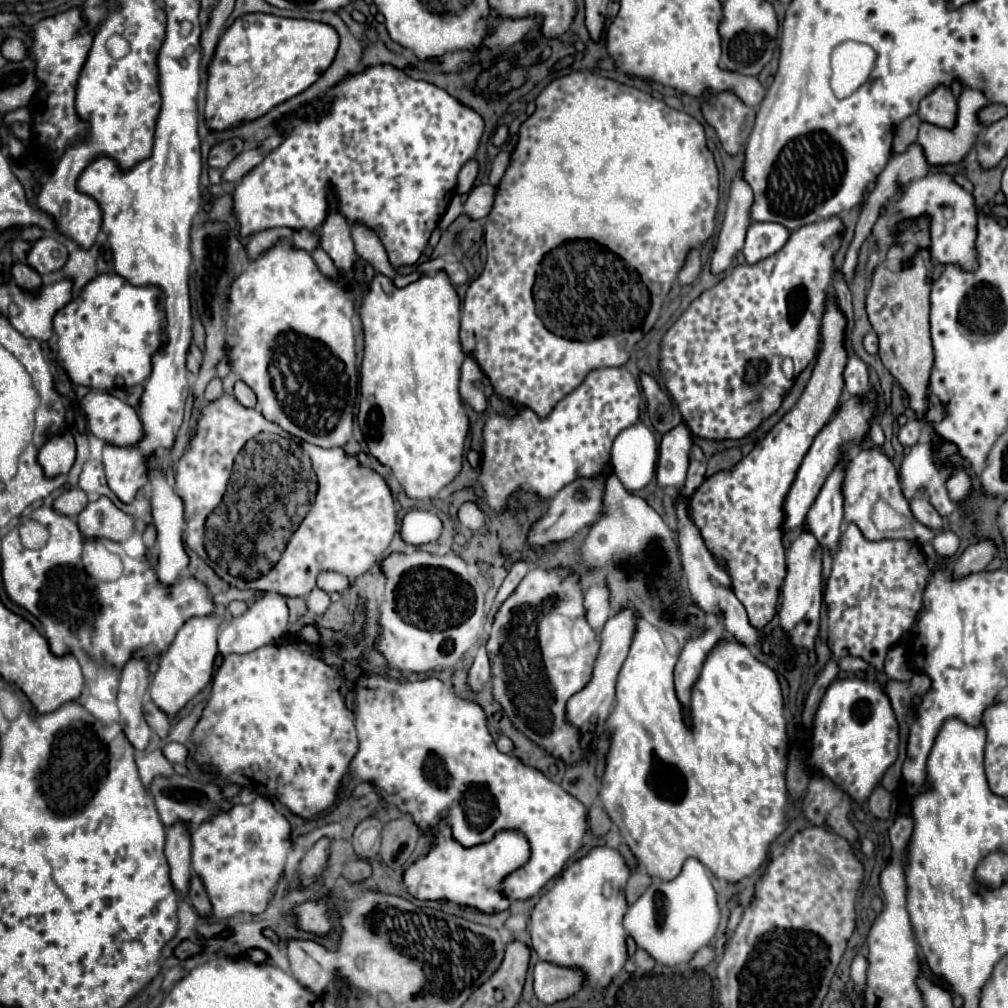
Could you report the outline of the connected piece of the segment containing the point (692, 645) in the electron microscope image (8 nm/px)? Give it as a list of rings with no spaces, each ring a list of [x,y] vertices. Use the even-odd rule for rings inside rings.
[[[716,615],[716,625],[704,629],[700,635],[688,639],[680,657],[678,657],[678,663],[674,669],[674,685],[676,685],[678,701],[684,707],[684,723],[686,725],[692,725],[690,723],[690,709],[688,709],[692,687],[700,677],[700,669],[702,669],[708,653],[724,639],[728,639],[728,633],[726,633],[722,617]]]

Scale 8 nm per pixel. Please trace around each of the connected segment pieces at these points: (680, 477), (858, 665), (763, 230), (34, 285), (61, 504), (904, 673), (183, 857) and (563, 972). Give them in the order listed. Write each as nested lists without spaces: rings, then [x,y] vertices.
[[[684,423],[670,429],[662,437],[656,467],[656,479],[660,487],[674,487],[674,489],[684,487],[690,447],[692,447],[692,433]]]
[[[842,657],[840,661],[838,661],[838,665],[840,665],[840,669],[844,669],[844,671],[868,671],[870,669],[870,665],[864,661],[864,659],[860,659],[860,657]]]
[[[750,223],[744,243],[744,259],[754,265],[774,255],[788,241],[788,229],[780,223]]]
[[[14,261],[12,263],[12,269],[10,269],[14,281],[18,283],[18,287],[26,289],[26,291],[36,291],[40,285],[42,285],[42,279],[40,275],[26,263],[20,263],[20,261]]]
[[[80,487],[68,489],[66,493],[62,493],[54,501],[54,509],[60,511],[62,515],[70,515],[70,517],[78,517],[84,511],[86,505],[88,505],[88,497]]]
[[[896,643],[888,655],[886,655],[886,665],[884,665],[884,671],[890,679],[896,679],[896,681],[908,681],[912,677],[912,671],[908,669],[906,665],[906,659],[904,659],[904,645],[902,643]]]
[[[176,823],[166,829],[166,859],[174,889],[186,895],[190,883],[190,833],[186,823]]]
[[[536,963],[534,967],[534,993],[542,1003],[556,1003],[568,999],[576,991],[584,987],[584,973],[582,969],[572,967],[558,967],[552,963]]]

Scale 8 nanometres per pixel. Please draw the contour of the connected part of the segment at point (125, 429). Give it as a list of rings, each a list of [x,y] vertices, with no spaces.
[[[90,391],[80,399],[78,407],[86,417],[88,431],[106,443],[126,447],[142,439],[142,423],[138,413],[124,401],[108,393]]]

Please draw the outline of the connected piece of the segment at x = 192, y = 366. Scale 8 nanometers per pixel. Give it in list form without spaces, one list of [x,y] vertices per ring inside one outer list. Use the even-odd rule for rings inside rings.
[[[190,345],[190,351],[188,351],[188,371],[196,375],[200,371],[200,365],[202,365],[202,351],[196,345]]]

